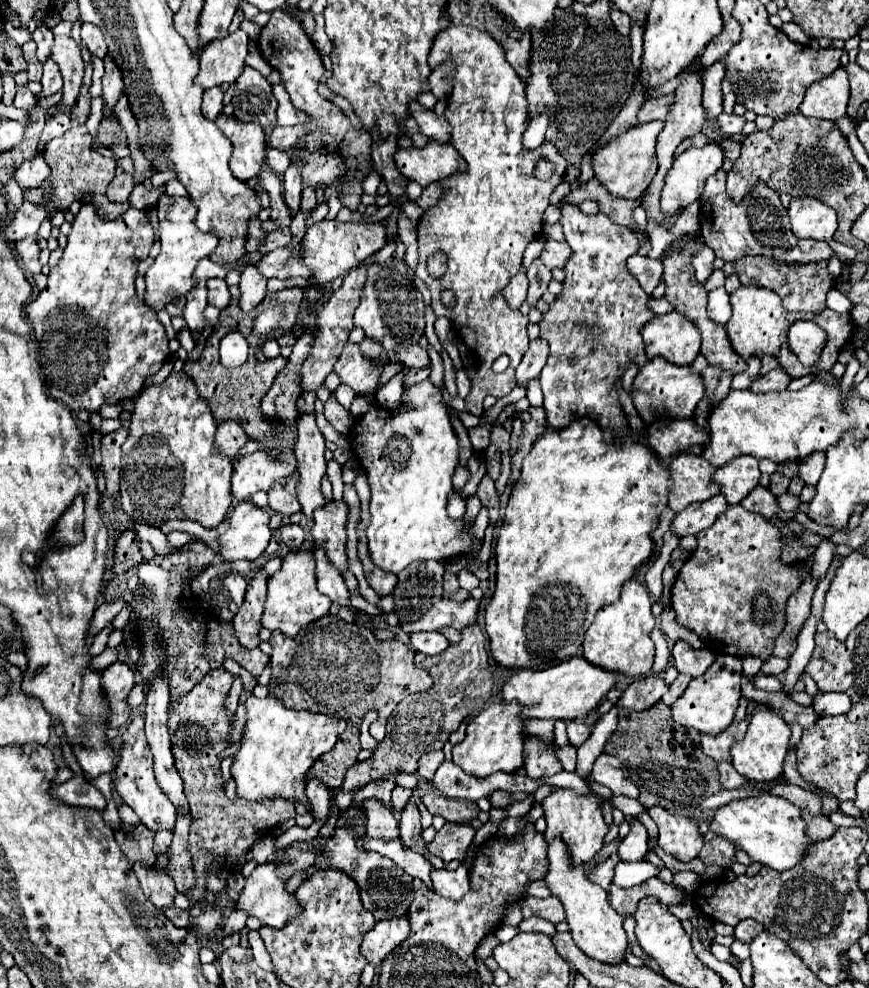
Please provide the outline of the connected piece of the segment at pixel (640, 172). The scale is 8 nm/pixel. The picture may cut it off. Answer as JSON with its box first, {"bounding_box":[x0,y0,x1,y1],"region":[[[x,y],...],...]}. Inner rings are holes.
{"bounding_box":[592,122,664,200],"region":[[[648,122],[642,126],[634,126],[628,132],[608,140],[606,146],[600,146],[592,154],[594,177],[614,196],[630,198],[630,200],[640,198],[658,170],[656,136],[662,132],[662,128],[664,128],[662,122]]]}

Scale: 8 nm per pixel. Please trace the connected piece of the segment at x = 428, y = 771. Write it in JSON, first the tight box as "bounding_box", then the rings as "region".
{"bounding_box":[418,750,444,780],"region":[[[436,750],[436,752],[428,752],[422,754],[418,760],[418,776],[424,780],[432,780],[434,772],[438,770],[438,766],[444,762],[444,752]]]}

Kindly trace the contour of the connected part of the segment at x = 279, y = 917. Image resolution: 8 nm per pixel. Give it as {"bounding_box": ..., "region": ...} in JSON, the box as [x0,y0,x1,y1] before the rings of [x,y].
{"bounding_box":[232,864,300,928],"region":[[[258,864],[254,868],[232,908],[262,920],[270,928],[282,928],[300,912],[294,894],[286,892],[284,884],[276,878],[274,864]]]}

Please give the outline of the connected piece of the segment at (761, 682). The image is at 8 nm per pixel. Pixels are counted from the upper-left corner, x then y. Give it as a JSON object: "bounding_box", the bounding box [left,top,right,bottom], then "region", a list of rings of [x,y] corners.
{"bounding_box":[750,674,782,692],"region":[[[758,674],[758,676],[750,676],[750,680],[754,680],[756,686],[768,690],[768,692],[780,692],[782,684],[776,676],[766,676],[766,674]]]}

